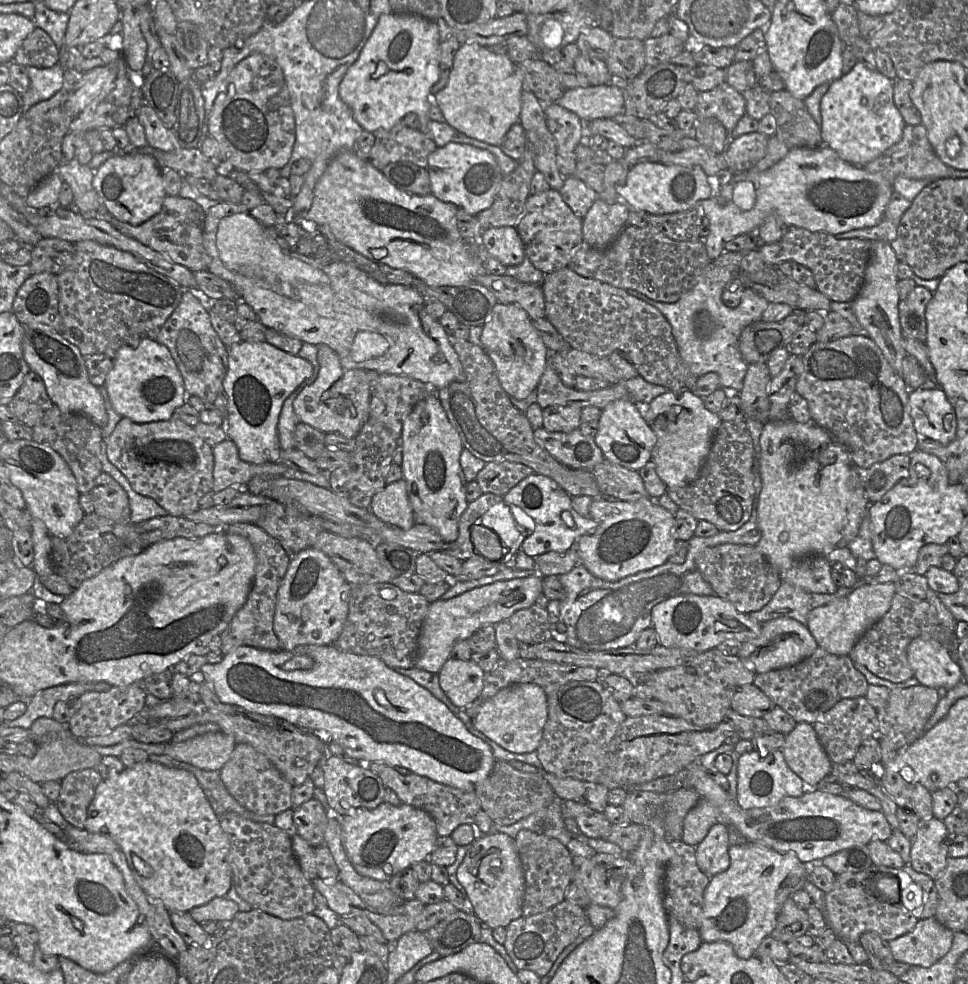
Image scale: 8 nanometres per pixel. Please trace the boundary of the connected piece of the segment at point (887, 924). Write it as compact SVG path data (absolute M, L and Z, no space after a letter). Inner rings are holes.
M873 864L861 872L836 875L833 889L825 896L825 920L836 937L844 943L859 942L860 936L868 931L891 941L913 930L918 921L934 917L937 905L935 882L928 875L915 871L910 864L902 868ZM877 873L891 874L899 880L901 897L898 903L890 903L875 894L874 875Z

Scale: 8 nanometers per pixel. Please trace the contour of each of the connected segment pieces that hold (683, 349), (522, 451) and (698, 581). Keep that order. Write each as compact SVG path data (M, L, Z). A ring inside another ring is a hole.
M723 252L714 259L699 276L699 282L674 303L664 303L652 300L646 295L633 290L626 290L628 294L644 301L658 309L671 325L673 337L678 351L695 377L714 372L719 375L720 387L726 396L737 395L743 387L748 365L739 352L739 338L743 329L751 323L761 319L769 302L750 288L743 291L741 302L734 308L727 307L722 301L722 293L731 280L738 277L740 263L748 252ZM707 312L713 321L713 330L708 336L696 333L696 315Z
M453 336L451 343L459 356L463 372L456 381L437 389L437 397L459 433L463 447L486 463L509 461L526 465L535 474L555 481L571 497L583 495L592 499L607 499L591 471L569 468L537 444L525 411L520 411L502 388L495 365L482 345Z
M754 497L750 519L739 529L719 532L711 537L692 537L688 541L686 560L682 564L667 562L616 582L595 577L582 563L566 574L553 575L558 576L565 591L564 599L560 600L560 619L567 627L565 642L572 647L587 651L605 651L633 646L640 633L652 627L651 610L658 603L685 594L714 595L713 588L697 569L697 557L705 548L721 544L756 546L761 539L758 504L759 497Z

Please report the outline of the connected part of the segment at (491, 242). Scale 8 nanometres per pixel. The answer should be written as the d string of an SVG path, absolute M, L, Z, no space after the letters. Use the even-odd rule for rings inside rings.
M502 226L482 231L479 246L504 266L515 266L525 258L522 239L515 227Z

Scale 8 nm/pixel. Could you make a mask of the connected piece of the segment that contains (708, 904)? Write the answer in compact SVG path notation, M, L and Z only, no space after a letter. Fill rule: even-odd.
M746 842L728 849L730 865L727 870L710 879L704 894L702 923L699 934L704 942L725 941L732 945L736 955L748 959L755 955L761 941L774 930L783 903L792 894L803 889L809 879L809 867L794 852L778 852L771 848Z

